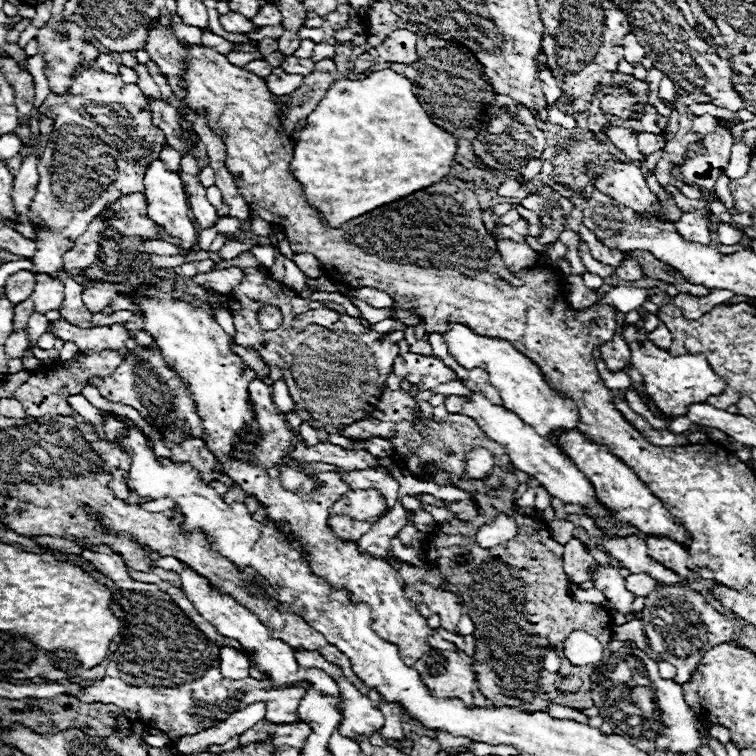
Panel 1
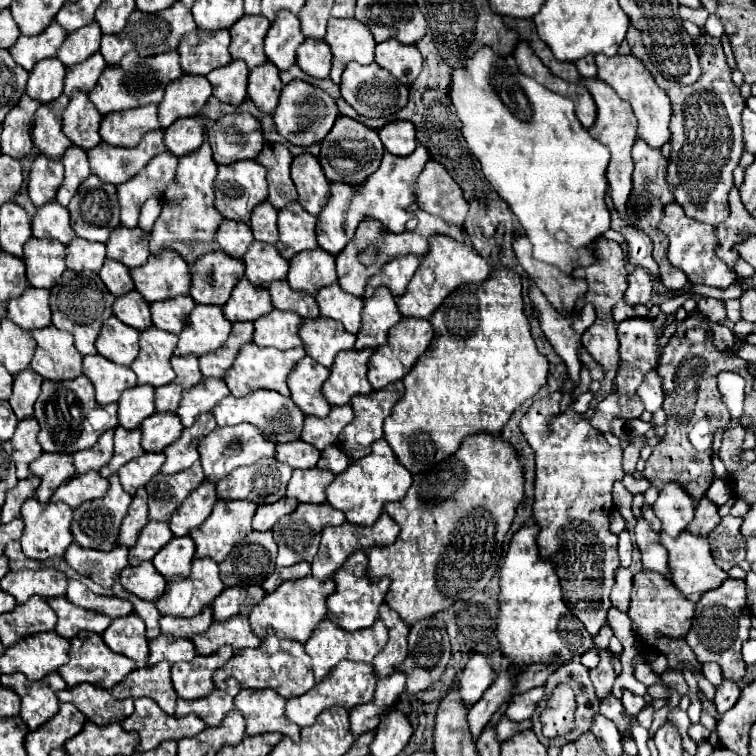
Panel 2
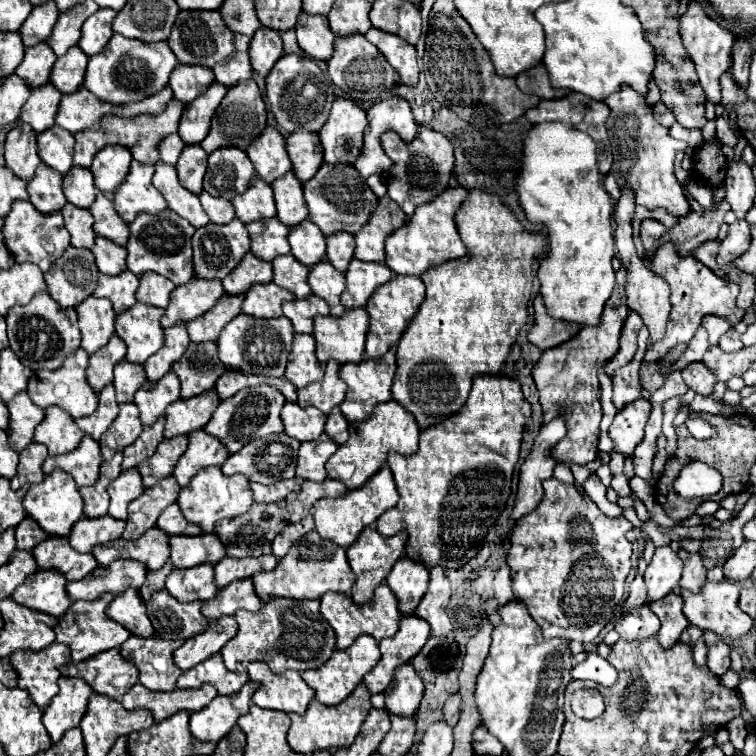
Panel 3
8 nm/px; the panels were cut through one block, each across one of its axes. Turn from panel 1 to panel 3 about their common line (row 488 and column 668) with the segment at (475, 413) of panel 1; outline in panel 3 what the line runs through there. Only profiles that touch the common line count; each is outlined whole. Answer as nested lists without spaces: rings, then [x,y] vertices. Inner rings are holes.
[[[670,546],[656,548],[652,562],[648,564],[644,572],[644,582],[648,588],[646,604],[652,604],[654,600],[660,600],[672,592],[672,588],[678,584],[682,572],[682,560],[672,552]]]

